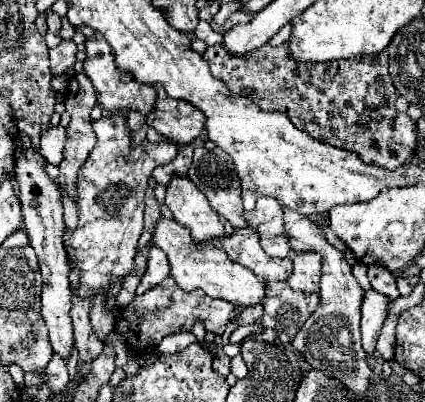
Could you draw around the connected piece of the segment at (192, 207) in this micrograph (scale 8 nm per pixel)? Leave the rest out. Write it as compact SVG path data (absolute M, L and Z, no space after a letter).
M174 175L166 185L166 205L174 215L174 221L188 227L196 243L210 241L224 235L224 225L216 211L212 211L206 195L192 183L192 179Z

